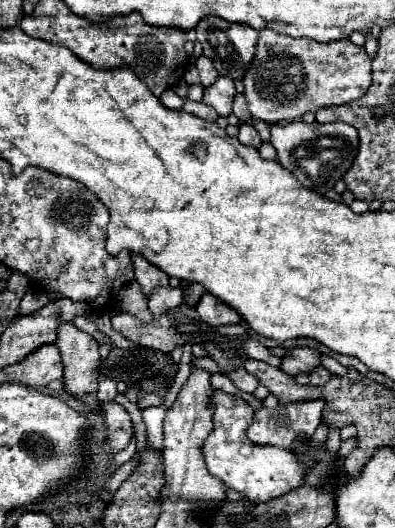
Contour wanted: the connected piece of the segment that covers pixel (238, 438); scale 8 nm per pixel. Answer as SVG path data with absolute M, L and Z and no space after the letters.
M220 389L214 391L214 431L204 443L204 457L208 471L222 479L230 489L242 493L246 499L254 503L264 503L270 499L278 499L292 489L298 489L304 483L306 473L314 467L314 457L296 455L290 449L280 447L254 447L246 439L246 429L252 423L254 409L240 397L228 395Z

